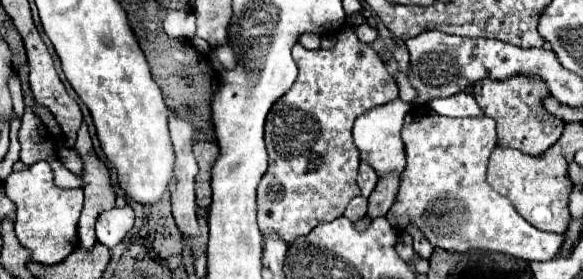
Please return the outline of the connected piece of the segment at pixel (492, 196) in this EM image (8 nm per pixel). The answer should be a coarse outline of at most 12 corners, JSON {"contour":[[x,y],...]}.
{"contour":[[411,110],[407,166],[385,216],[435,248],[545,262],[531,228],[487,184],[489,116]]}

